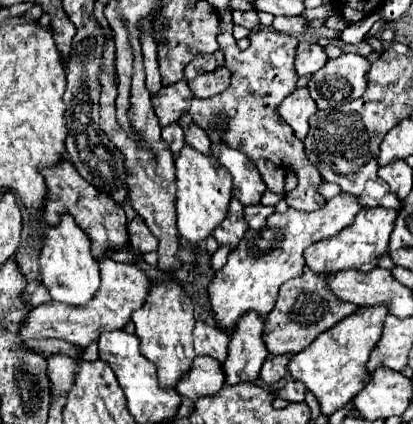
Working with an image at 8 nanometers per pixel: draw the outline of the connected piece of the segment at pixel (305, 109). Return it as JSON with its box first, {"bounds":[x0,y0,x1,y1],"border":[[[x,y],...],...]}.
{"bounds":[276,88,316,140],"border":[[[300,88],[294,90],[288,98],[284,98],[276,112],[294,130],[296,138],[304,140],[308,134],[308,118],[316,114],[316,104],[312,102],[308,88]]]}

